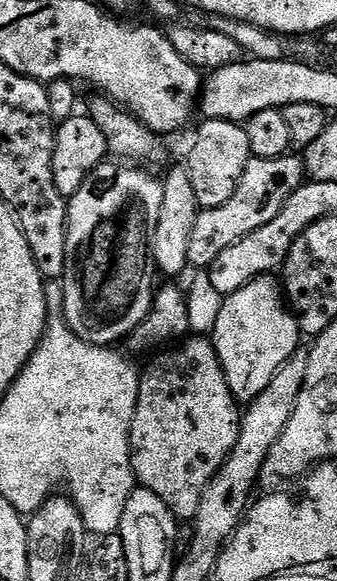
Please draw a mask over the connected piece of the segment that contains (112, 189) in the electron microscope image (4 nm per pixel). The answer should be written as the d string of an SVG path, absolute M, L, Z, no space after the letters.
M106 162L100 164L96 170L75 190L75 194L68 197L69 222L65 229L67 234L67 262L65 263L65 275L61 280L63 290L63 312L71 330L80 340L88 344L94 344L100 348L108 348L121 344L137 327L144 322L153 308L155 299L155 287L153 288L153 276L155 277L155 265L153 262L153 239L155 238L155 226L159 226L159 210L163 210L163 186L152 171L141 166L134 166L128 162Z

